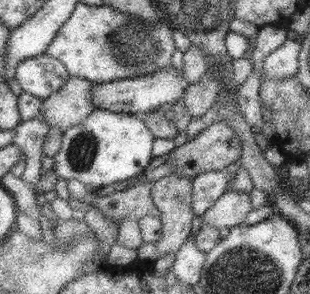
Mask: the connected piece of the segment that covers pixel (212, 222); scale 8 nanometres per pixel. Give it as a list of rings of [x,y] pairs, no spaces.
[[[226,190],[201,217],[201,228],[231,229],[244,223],[247,214],[253,210],[249,193]]]

